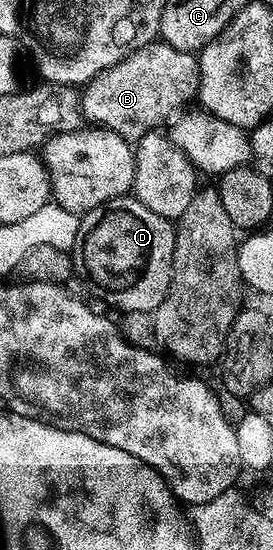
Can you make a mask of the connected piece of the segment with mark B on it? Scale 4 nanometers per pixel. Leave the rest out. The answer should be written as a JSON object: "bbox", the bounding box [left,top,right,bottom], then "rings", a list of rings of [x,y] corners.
{"bbox":[81,39,201,143],"rings":[[[158,39],[156,41],[152,41],[150,45],[145,45],[141,49],[137,49],[127,59],[117,63],[115,67],[111,67],[107,71],[103,71],[97,77],[93,77],[91,80],[89,80],[89,84],[84,86],[83,92],[81,93],[81,110],[84,113],[84,116],[88,118],[88,120],[89,117],[91,120],[93,120],[90,122],[92,122],[94,126],[100,127],[102,129],[109,129],[115,135],[119,135],[120,137],[122,137],[124,141],[136,143],[143,135],[147,135],[148,133],[160,130],[162,128],[161,124],[163,124],[165,120],[167,120],[166,122],[168,122],[174,115],[180,114],[182,110],[184,110],[186,106],[190,104],[190,102],[188,103],[188,101],[191,100],[192,97],[194,100],[194,98],[198,96],[200,87],[201,62],[199,60],[198,54],[188,53],[187,51],[179,51],[175,47],[171,47],[165,41]]]}

